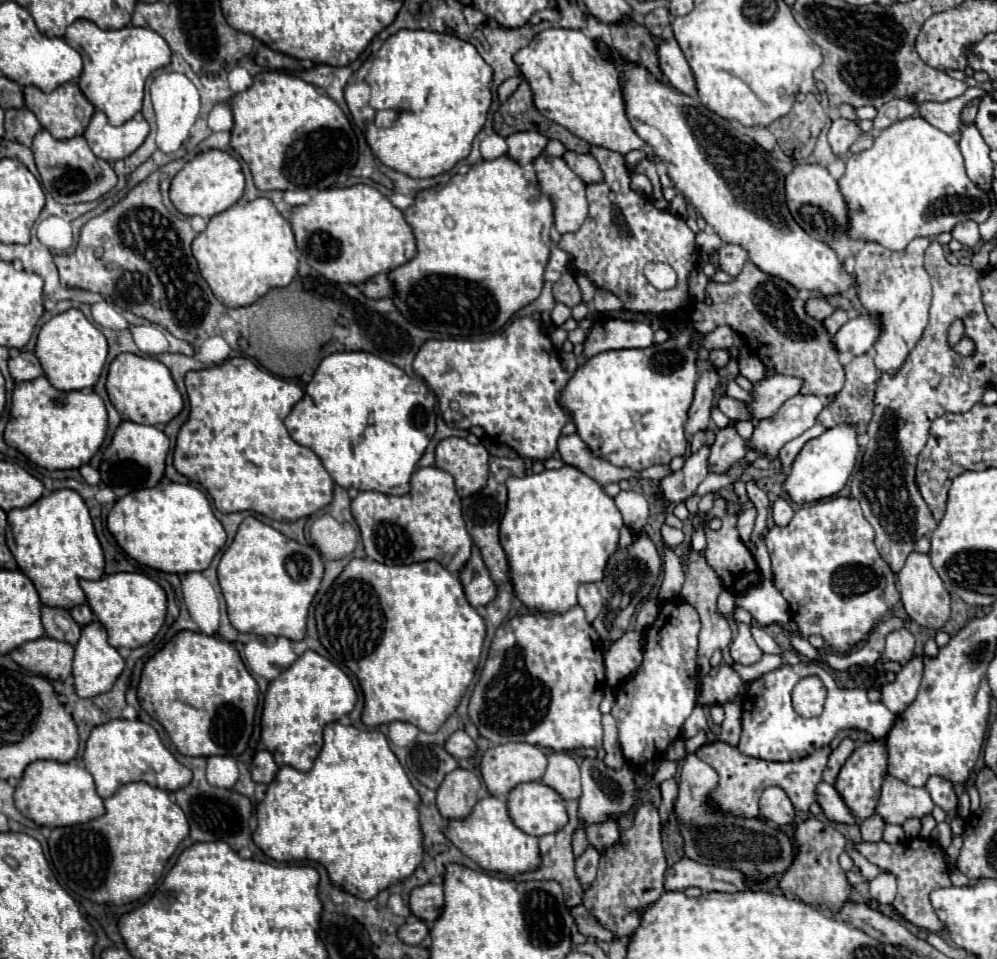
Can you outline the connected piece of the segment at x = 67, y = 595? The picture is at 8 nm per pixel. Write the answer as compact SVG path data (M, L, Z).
M58 489L40 497L34 505L8 513L6 543L18 569L34 583L40 601L48 607L72 609L86 601L78 579L100 579L104 575L104 553L92 527L84 499L72 489Z

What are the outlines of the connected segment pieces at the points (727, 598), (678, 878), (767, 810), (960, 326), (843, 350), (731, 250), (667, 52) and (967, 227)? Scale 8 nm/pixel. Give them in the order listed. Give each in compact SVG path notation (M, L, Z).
M722 591L722 593L718 595L718 607L716 607L716 609L720 611L720 615L724 615L724 617L728 619L734 607L736 607L736 603L734 603L734 595L730 595L728 591Z
M680 859L664 875L666 891L686 891L688 887L700 887L702 891L736 893L750 889L744 875L736 869L722 869L714 865L702 865L692 859Z
M768 787L760 797L760 817L778 825L794 821L794 807L780 787Z
M954 319L948 329L948 343L956 345L962 337L964 337L964 323L962 323L962 319Z
M858 315L856 319L848 321L840 331L832 337L836 343L836 351L842 365L847 365L858 355L866 353L874 358L874 343L880 335L880 325L874 315Z
M726 243L718 251L718 267L720 267L720 271L724 271L724 273L728 273L732 277L742 271L746 259L748 259L748 253L740 245Z
M662 39L658 45L658 63L662 69L662 75L666 77L666 81L676 87L678 91L686 93L686 95L696 95L696 85L694 85L694 77L692 77L692 69L682 53L682 49L678 47L676 39Z
M972 221L958 223L958 225L952 229L952 237L958 239L958 241L960 241L962 245L966 245L966 247L976 247L978 241L980 241L978 223L972 223Z

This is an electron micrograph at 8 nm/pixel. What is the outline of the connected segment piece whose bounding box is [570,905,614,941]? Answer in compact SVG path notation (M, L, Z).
M584 905L572 907L572 909L570 909L570 915L574 917L574 923L576 923L576 927L578 927L578 931L580 931L582 935L594 937L594 939L598 939L598 941L612 941L612 939L614 939L612 933L610 933L608 929L604 929L604 927L588 913L588 909L586 909Z

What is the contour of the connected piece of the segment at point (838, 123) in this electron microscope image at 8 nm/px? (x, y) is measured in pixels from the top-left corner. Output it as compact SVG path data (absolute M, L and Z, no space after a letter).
M840 117L840 119L832 121L832 127L828 131L828 143L832 147L832 153L838 159L842 159L850 151L850 145L858 139L860 133L862 131L858 129L858 125L852 123L852 121L848 121L848 119Z

